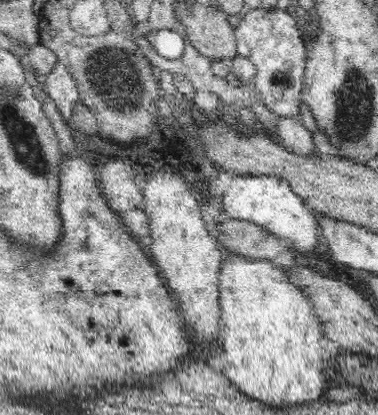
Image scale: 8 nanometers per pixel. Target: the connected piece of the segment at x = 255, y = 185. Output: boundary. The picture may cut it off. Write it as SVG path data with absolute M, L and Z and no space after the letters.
M235 175L230 187L221 195L221 201L228 218L255 223L279 238L291 241L292 251L299 256L313 251L320 243L320 227L316 216L306 207L304 200L291 190L284 178Z

